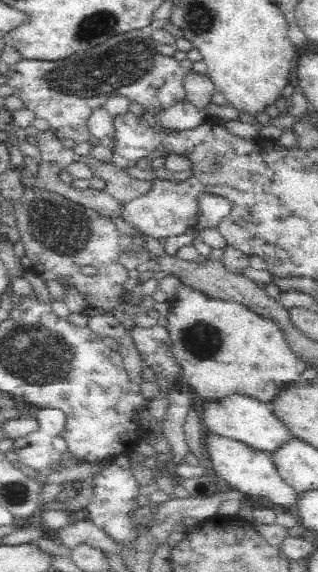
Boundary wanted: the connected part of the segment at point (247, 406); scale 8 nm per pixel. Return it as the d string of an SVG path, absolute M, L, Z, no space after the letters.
M232 393L230 396L220 397L218 400L206 400L202 403L202 423L206 430L216 433L222 437L229 437L242 443L246 443L250 448L262 452L276 452L282 445L286 445L286 441L290 440L293 435L290 430L274 415L272 409L266 406L267 402L258 401L249 395L241 395Z

